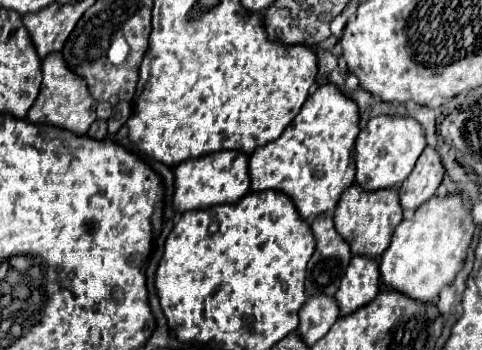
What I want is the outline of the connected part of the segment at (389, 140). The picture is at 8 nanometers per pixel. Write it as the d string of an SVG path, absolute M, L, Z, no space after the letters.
M376 116L362 128L356 140L356 184L364 190L400 186L412 172L418 156L426 148L424 128L410 116Z

